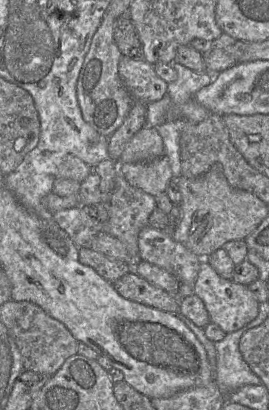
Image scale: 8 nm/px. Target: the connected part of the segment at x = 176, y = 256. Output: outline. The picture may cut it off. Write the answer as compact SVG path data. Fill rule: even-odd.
M144 227L138 238L140 258L176 277L179 282L178 298L194 293L194 285L204 258L195 255L165 231Z

